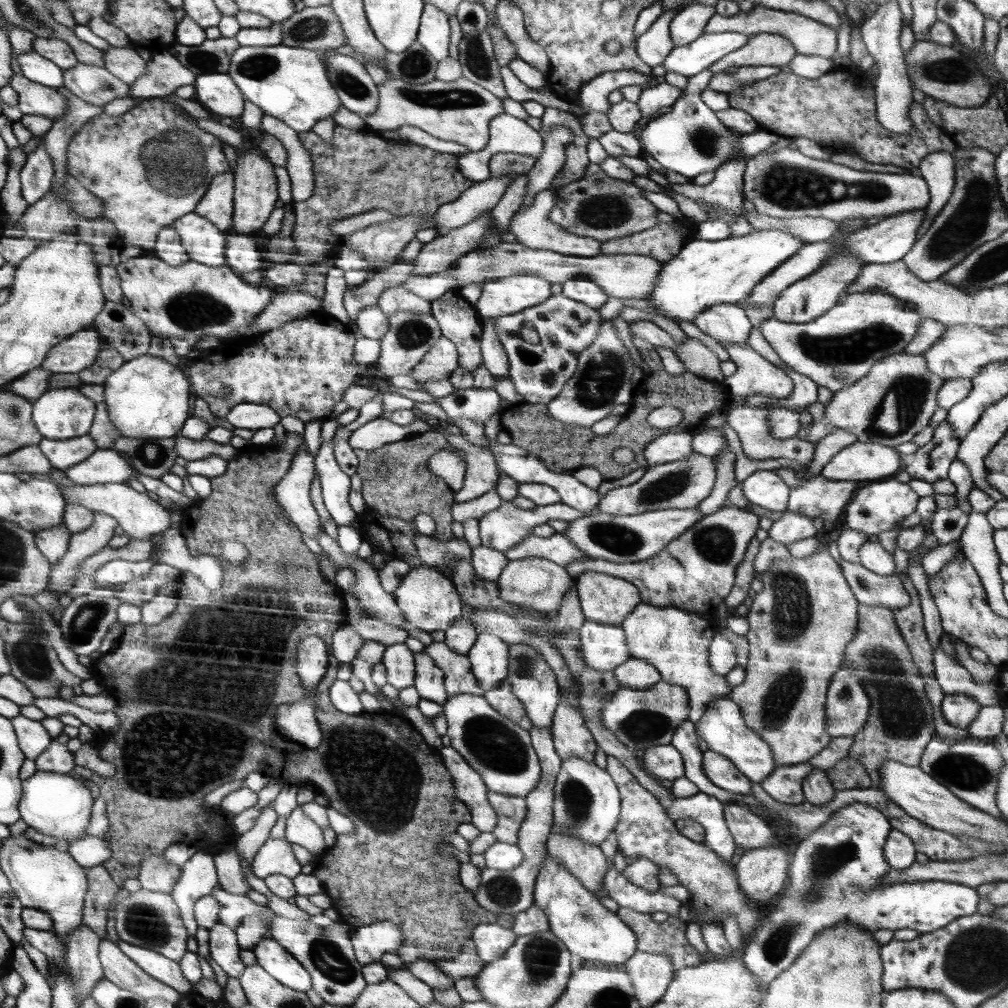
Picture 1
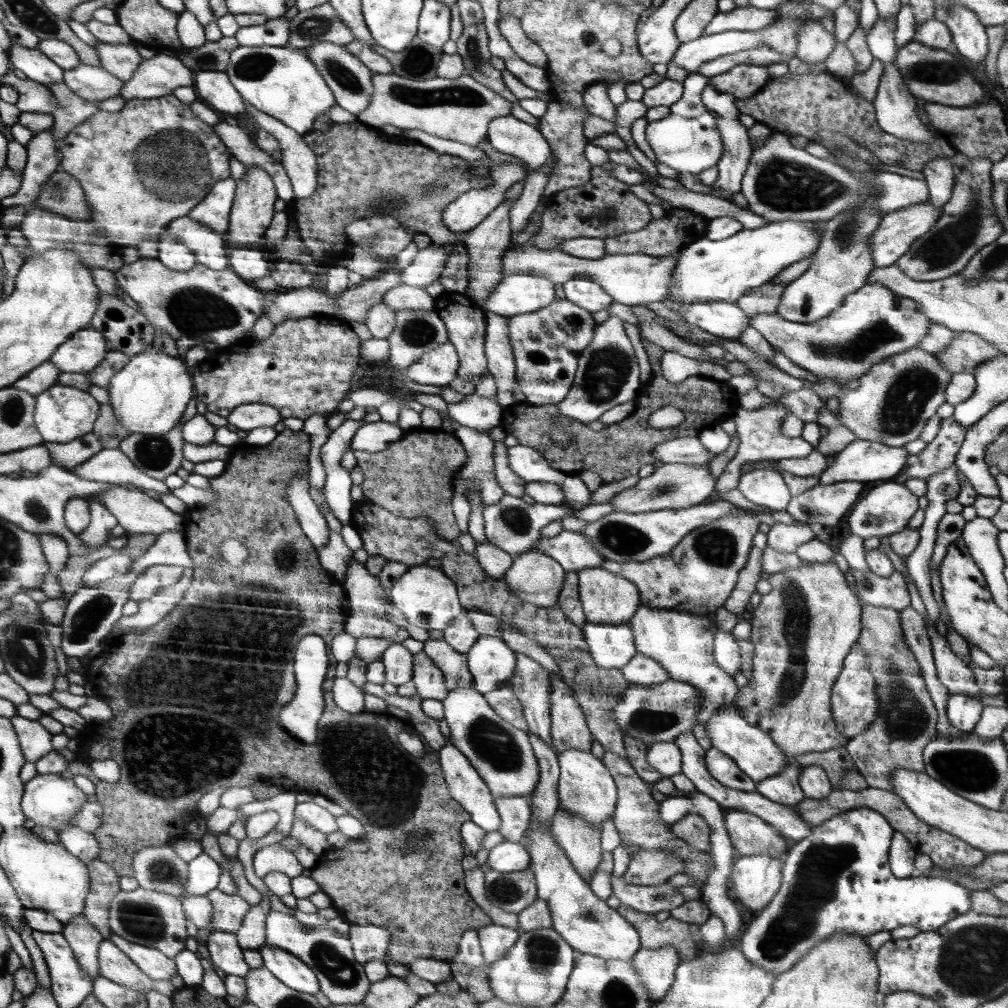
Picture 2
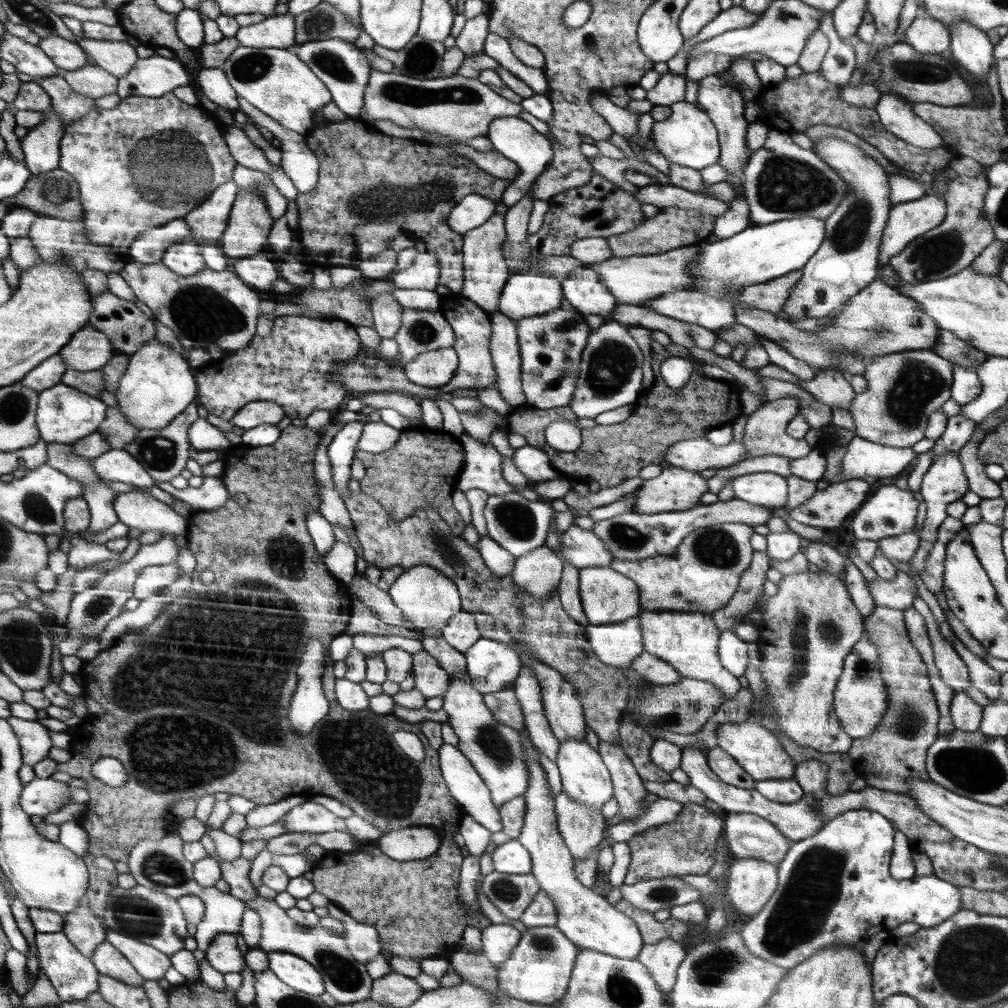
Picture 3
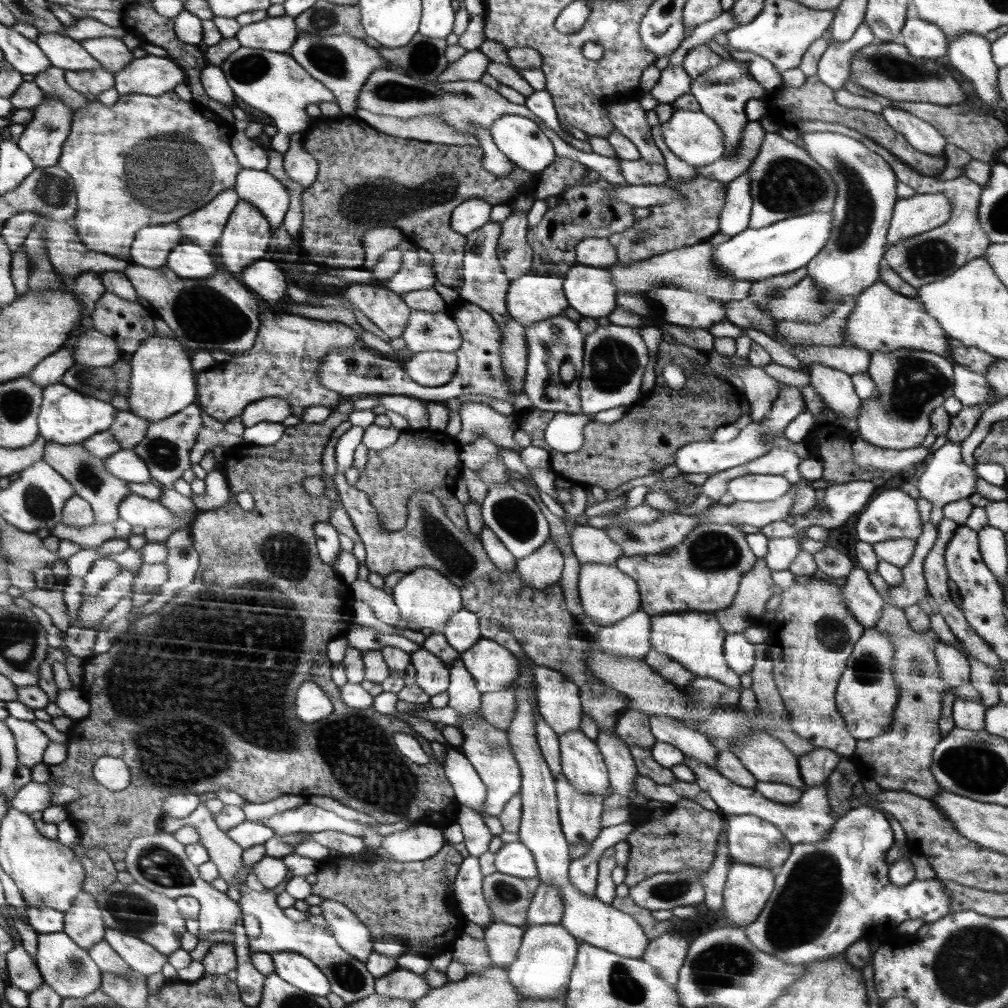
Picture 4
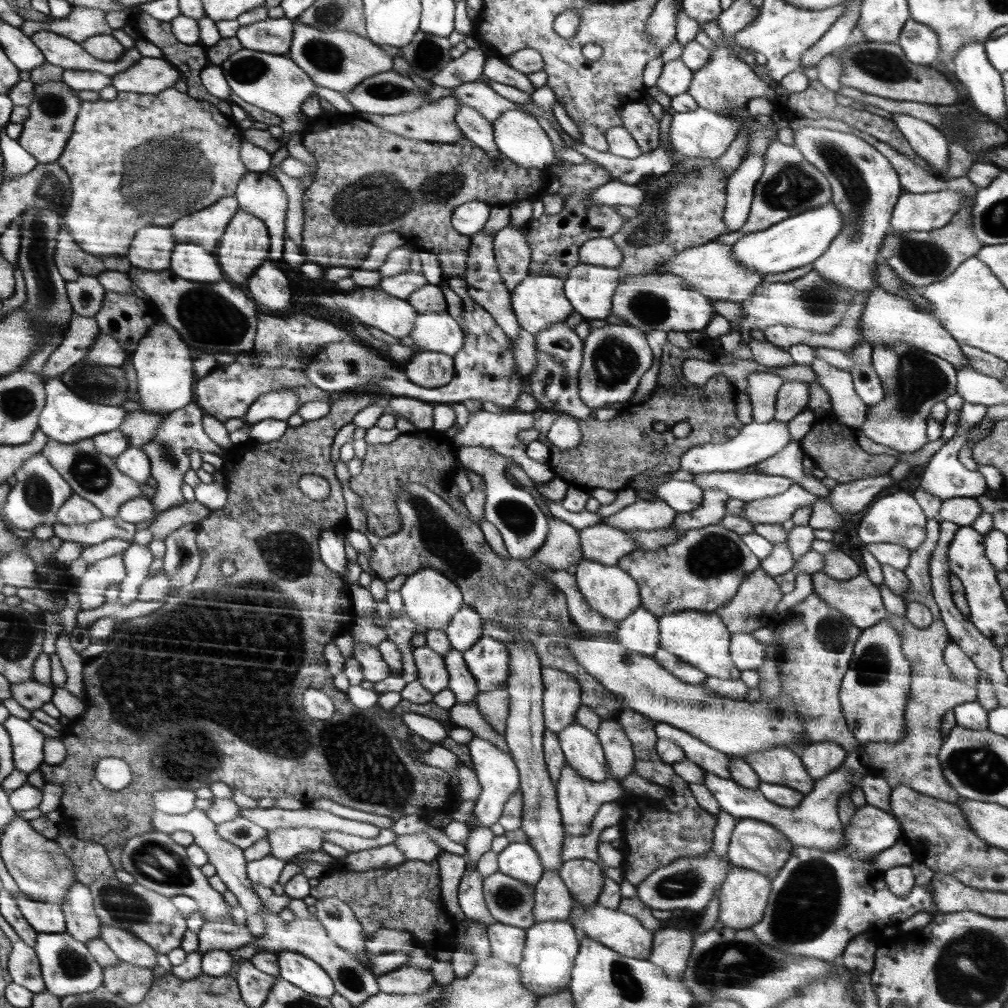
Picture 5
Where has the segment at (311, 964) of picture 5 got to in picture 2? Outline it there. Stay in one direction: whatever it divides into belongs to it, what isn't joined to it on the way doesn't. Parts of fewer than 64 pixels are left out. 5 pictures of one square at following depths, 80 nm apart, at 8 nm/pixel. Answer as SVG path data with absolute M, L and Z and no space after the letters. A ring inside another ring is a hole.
M263 944L258 952L262 956L263 967L285 985L312 995L321 990L320 981L313 969L292 953L274 944Z

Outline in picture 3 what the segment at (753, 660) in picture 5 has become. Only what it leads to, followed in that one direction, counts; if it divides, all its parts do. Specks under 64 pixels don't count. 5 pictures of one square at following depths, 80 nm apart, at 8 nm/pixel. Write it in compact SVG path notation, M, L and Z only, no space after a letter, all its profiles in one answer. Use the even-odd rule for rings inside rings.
M722 630L718 640L718 658L724 669L745 683L744 677L748 666L748 645L734 631Z

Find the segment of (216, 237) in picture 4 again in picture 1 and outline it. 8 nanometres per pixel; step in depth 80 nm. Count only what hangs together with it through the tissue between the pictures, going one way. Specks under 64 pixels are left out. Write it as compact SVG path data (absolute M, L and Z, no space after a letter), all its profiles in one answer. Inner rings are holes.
M234 171L218 174L213 179L209 190L197 204L196 213L213 221L224 232L233 226L233 208L235 201L236 180Z

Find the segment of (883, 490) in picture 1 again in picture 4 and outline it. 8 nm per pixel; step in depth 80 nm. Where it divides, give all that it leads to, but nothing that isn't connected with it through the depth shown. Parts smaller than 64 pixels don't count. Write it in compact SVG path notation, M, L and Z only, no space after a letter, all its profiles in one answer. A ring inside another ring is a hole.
M904 489L884 490L866 503L866 508L863 508L856 523L858 540L870 544L898 538L917 540L924 530L924 524L920 518L920 511L916 508L916 498L912 498L912 494L910 496L904 494Z

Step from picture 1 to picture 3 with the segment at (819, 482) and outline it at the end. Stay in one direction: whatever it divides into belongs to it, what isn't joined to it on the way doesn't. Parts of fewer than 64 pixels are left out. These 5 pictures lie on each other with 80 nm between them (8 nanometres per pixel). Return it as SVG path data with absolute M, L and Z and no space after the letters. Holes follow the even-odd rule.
M849 479L819 489L806 503L790 510L792 520L800 524L816 526L827 530L839 527L848 514L866 500L870 484L860 479Z

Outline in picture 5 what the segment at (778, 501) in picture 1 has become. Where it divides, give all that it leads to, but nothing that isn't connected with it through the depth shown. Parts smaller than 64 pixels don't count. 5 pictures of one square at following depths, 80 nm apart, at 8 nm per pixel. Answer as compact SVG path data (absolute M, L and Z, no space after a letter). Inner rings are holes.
M736 471L696 474L694 483L700 486L702 491L718 488L742 502L781 495L782 492L789 491L789 488L793 487L792 480L784 476L754 472L742 474Z

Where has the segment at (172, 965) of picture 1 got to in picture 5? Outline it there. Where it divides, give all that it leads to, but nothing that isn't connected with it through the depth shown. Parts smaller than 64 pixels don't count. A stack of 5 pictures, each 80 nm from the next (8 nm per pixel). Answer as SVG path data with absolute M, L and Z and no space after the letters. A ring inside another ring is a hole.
M101 923L99 937L106 942L120 961L150 970L158 966L156 961L158 952L154 951L147 942L123 928Z

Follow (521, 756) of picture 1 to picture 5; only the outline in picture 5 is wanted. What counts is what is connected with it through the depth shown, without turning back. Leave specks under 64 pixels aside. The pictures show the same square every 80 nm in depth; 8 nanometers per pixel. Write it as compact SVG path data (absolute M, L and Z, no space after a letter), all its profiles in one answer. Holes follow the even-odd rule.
M452 648L442 656L445 667L449 672L449 685L447 686L456 697L457 703L472 703L480 689L477 687L477 679L469 671L465 663L463 652ZM477 734L467 745L469 746L469 754L466 760L472 761L477 779L481 784L479 798L475 800L474 815L476 815L476 821L482 827L492 827L492 825L498 823L502 816L506 799L520 788L520 770L510 755L510 751L506 752L498 748L496 744L480 738Z

